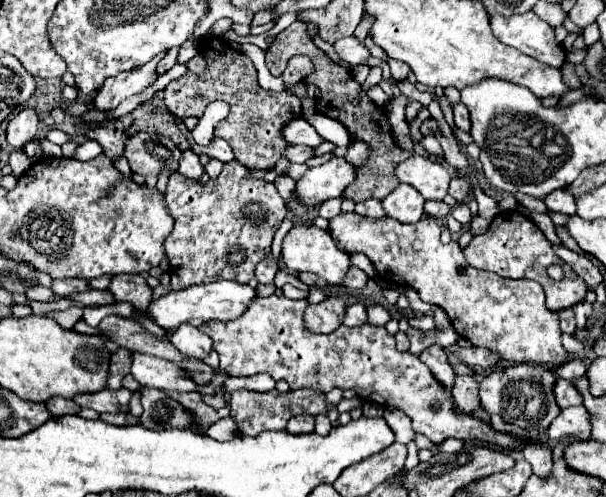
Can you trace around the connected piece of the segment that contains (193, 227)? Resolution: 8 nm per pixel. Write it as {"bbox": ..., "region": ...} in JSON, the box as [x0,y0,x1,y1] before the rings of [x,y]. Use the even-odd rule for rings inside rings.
{"bbox":[164,161,286,291],"region":[[[234,161],[224,163],[224,169],[218,179],[210,179],[208,183],[192,181],[180,173],[170,175],[168,189],[166,189],[166,207],[168,213],[174,217],[174,231],[166,239],[166,255],[170,259],[170,285],[164,287],[166,291],[178,291],[186,289],[190,285],[198,283],[214,283],[214,281],[238,281],[248,283],[254,277],[254,267],[266,253],[270,253],[272,237],[282,225],[286,217],[286,203],[278,195],[278,189],[274,183],[268,183],[264,179],[254,179],[248,175],[248,169]]]}

